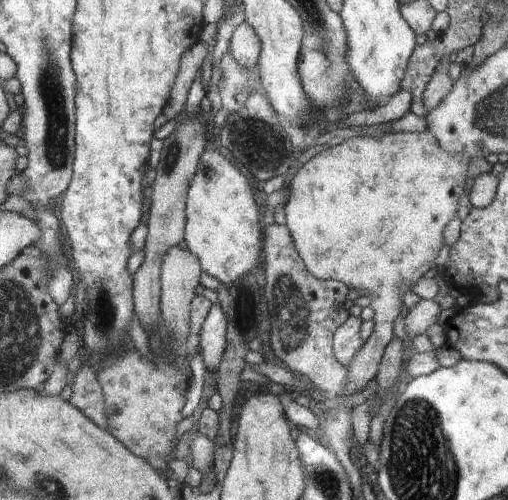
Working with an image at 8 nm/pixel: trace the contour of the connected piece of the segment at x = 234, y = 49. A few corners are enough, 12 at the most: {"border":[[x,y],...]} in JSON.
{"border":[[243,22],[229,50],[245,69],[258,68],[259,35]]}

